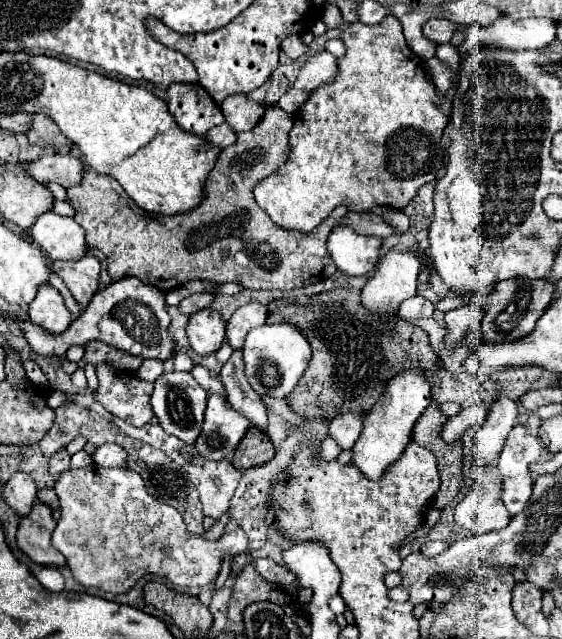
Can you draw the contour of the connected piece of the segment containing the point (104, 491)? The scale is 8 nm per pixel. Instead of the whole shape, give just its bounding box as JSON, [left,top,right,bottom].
[52,464,250,594]

